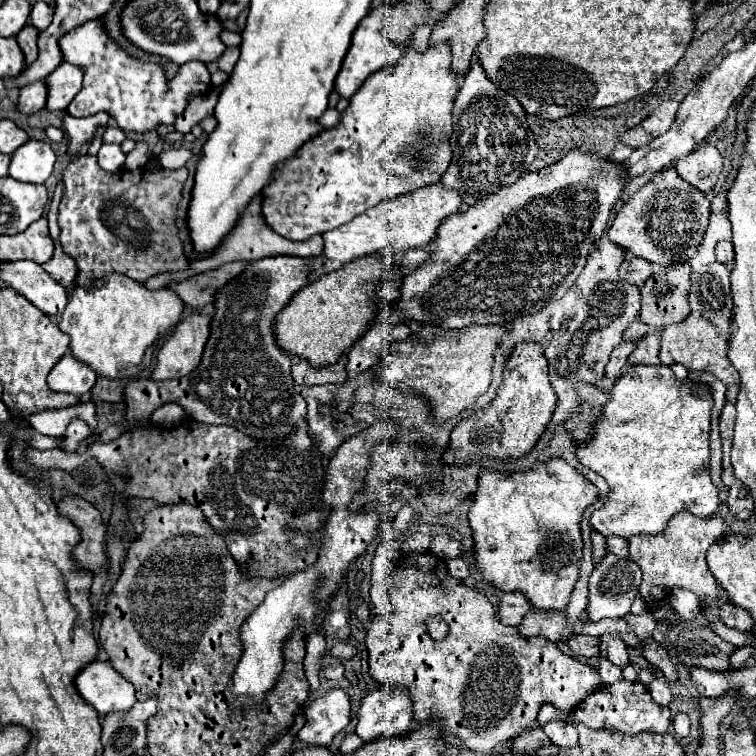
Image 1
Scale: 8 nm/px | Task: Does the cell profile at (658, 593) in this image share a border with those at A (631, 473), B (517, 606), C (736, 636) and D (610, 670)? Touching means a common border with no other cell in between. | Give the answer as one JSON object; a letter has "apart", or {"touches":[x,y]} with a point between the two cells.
{"A":{"touches":[669,519]},"B":"apart","C":{"touches":[725,623]},"D":"apart"}

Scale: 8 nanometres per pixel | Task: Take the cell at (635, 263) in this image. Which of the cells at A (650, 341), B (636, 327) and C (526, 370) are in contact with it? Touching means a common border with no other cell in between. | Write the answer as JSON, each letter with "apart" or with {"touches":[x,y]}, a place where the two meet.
{"A":"apart","B":"apart","C":"apart"}

